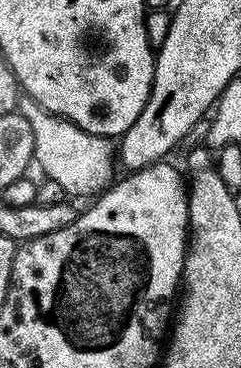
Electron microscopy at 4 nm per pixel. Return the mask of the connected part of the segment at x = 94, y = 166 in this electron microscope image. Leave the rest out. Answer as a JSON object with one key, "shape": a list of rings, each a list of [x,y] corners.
{"shape":[[[20,94],[16,112],[21,113],[31,126],[34,164],[51,179],[53,185],[63,187],[68,196],[96,196],[110,184],[115,165],[115,145],[107,137],[93,136],[75,127],[69,120],[57,117],[39,107],[33,98]]]}

